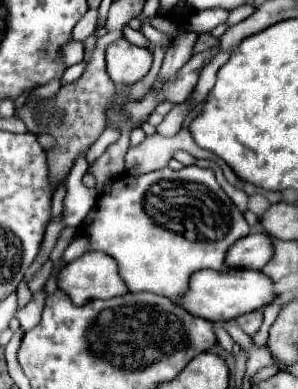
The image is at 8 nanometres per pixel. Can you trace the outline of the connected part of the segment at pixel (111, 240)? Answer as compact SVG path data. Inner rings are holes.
M185 166L179 172L171 168L161 168L141 176L123 174L121 180L113 180L111 188L105 194L105 200L97 200L97 208L87 214L81 230L89 240L91 252L99 250L117 260L119 276L127 284L129 292L153 292L171 300L181 298L193 272L203 268L221 270L225 266L227 248L235 240L251 232L239 208L217 184L215 172L211 168L199 166Z

